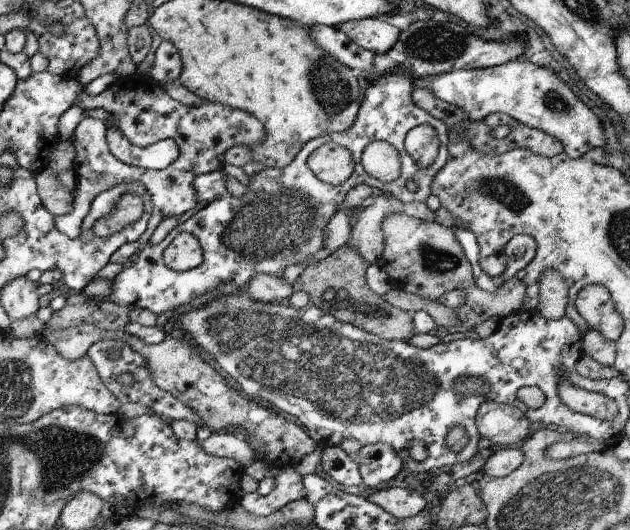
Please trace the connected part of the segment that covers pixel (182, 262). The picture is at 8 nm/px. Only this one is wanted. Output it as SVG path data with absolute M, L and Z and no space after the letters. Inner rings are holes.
M182 232L177 235L163 253L163 262L166 267L177 272L194 269L202 263L202 260L202 248L191 232Z

